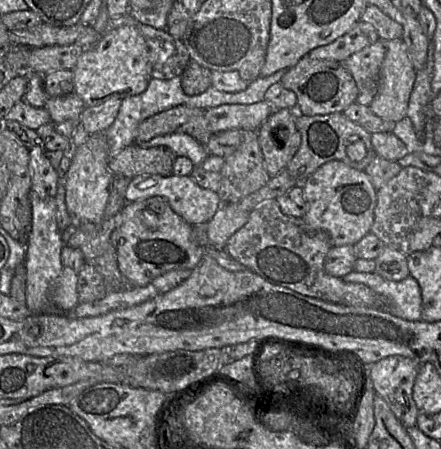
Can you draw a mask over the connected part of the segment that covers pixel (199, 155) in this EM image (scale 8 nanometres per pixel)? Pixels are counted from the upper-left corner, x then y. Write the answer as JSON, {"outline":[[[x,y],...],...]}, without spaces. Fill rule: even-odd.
{"outline":[[[171,133],[157,136],[140,145],[143,147],[166,146],[177,156],[189,158],[195,166],[201,166],[209,155],[205,146],[186,133]]]}

